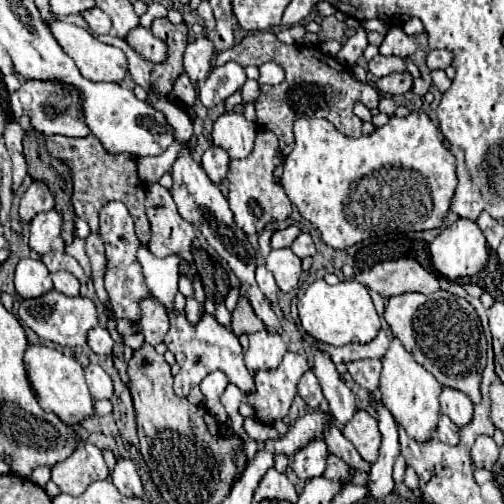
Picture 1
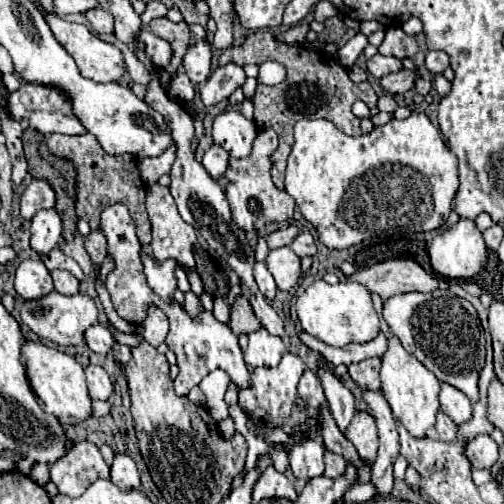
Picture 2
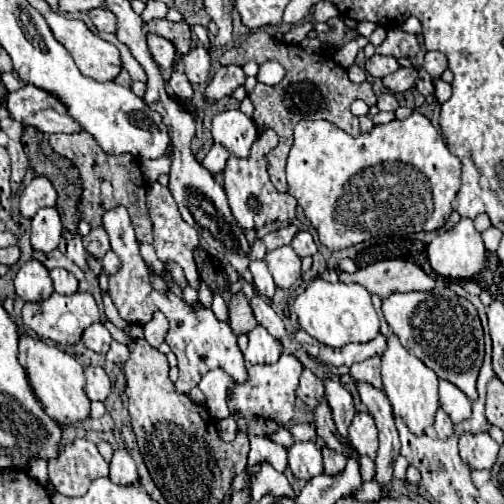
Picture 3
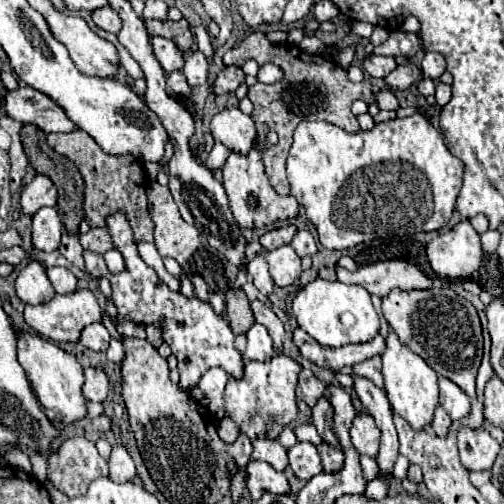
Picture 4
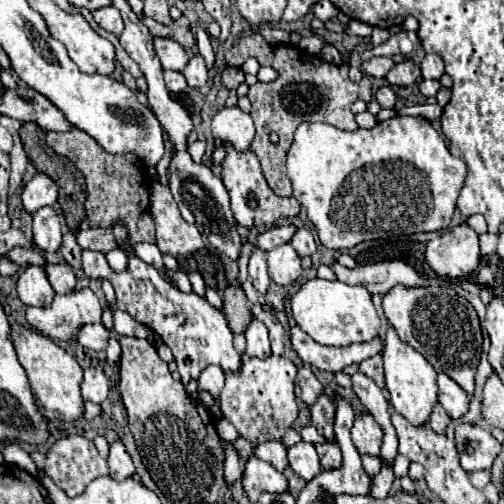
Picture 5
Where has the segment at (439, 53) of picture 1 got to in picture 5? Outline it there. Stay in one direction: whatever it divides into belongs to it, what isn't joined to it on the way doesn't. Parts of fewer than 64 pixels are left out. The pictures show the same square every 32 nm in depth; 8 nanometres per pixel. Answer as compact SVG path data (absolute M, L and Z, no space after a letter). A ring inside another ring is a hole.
M426 54L426 58L420 64L422 68L422 78L434 78L440 80L440 76L444 74L444 62L440 56L436 54Z

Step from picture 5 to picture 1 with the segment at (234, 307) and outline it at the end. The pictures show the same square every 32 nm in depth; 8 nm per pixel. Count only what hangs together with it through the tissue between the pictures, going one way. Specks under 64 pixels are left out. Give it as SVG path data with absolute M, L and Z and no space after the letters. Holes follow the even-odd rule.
M244 296L238 298L238 304L236 304L234 312L232 312L232 324L230 324L230 328L232 328L232 332L236 336L240 336L240 334L252 334L252 332L258 332L258 330L264 328L262 320L258 320L258 316L254 314L248 298L244 298Z

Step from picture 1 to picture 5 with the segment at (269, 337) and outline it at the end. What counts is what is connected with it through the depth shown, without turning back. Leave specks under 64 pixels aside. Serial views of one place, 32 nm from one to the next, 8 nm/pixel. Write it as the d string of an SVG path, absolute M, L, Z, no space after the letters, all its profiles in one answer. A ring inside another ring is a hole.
M252 318L252 322L248 324L244 334L246 334L246 340L248 340L248 348L246 348L248 356L258 356L258 358L270 356L268 328L258 318Z

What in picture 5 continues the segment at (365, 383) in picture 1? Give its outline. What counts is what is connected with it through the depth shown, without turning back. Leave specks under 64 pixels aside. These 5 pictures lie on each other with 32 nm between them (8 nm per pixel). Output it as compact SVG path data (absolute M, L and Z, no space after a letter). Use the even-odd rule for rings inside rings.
M380 354L360 362L358 370L364 372L366 376L370 376L378 384L378 388L386 388L386 384L384 384L384 368L382 368L382 356Z

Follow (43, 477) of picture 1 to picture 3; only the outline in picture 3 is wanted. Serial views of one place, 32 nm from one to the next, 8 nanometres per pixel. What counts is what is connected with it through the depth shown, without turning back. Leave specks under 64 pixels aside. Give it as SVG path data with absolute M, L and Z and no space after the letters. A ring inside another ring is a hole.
M32 456L32 462L30 462L30 470L28 470L28 474L34 478L34 480L38 480L40 484L48 484L48 472L46 472L46 460L42 460L42 458L36 458L36 456Z

